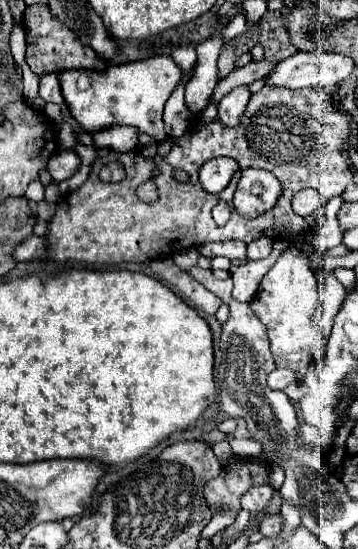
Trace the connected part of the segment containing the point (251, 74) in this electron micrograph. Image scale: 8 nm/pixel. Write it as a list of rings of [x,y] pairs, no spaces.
[[[261,59],[261,61],[253,61],[253,63],[247,63],[245,67],[237,67],[231,75],[227,75],[225,79],[221,79],[211,95],[211,101],[217,103],[223,95],[227,95],[231,89],[239,87],[239,85],[251,85],[253,81],[265,77],[271,73],[271,69],[275,69],[277,63],[273,61],[267,61],[267,59]]]

